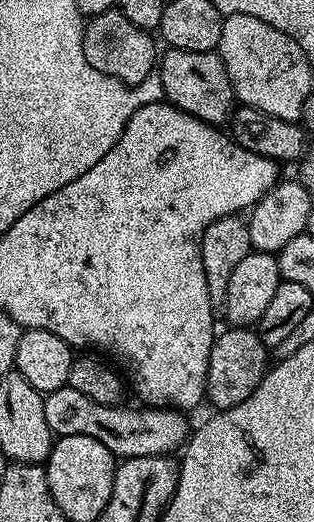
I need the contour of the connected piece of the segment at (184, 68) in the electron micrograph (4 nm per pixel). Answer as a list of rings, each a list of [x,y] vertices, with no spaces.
[[[168,48],[165,53],[165,56],[163,53],[158,60],[158,75],[164,87],[164,100],[202,122],[213,126],[223,125],[223,120],[226,119],[227,121],[233,115],[234,93],[232,83],[219,55],[215,51],[195,52],[194,50],[178,50],[177,48]]]

